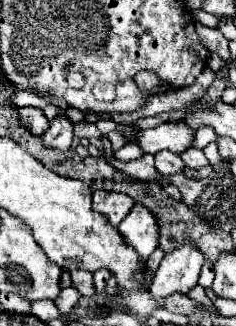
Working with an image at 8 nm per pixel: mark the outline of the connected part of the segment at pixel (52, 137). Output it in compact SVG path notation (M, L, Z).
M52 101L52 105L56 105L60 111L50 121L50 127L46 129L46 133L42 135L44 145L54 147L54 149L70 149L72 137L74 137L72 135L72 123L66 117L66 111L70 109L70 105L66 105L66 101Z

